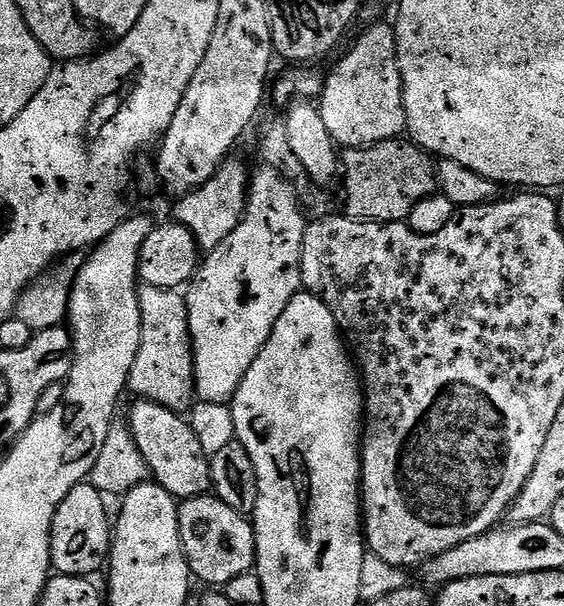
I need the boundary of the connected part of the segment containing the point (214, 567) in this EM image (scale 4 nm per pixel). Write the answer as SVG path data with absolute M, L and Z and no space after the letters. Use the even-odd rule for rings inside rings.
M211 493L200 494L196 498L186 498L179 503L178 526L182 536L182 548L188 561L188 568L197 583L205 582L208 588L222 588L234 576L249 573L256 565L256 534L252 531L251 521L245 515L234 512L230 504L226 504Z

